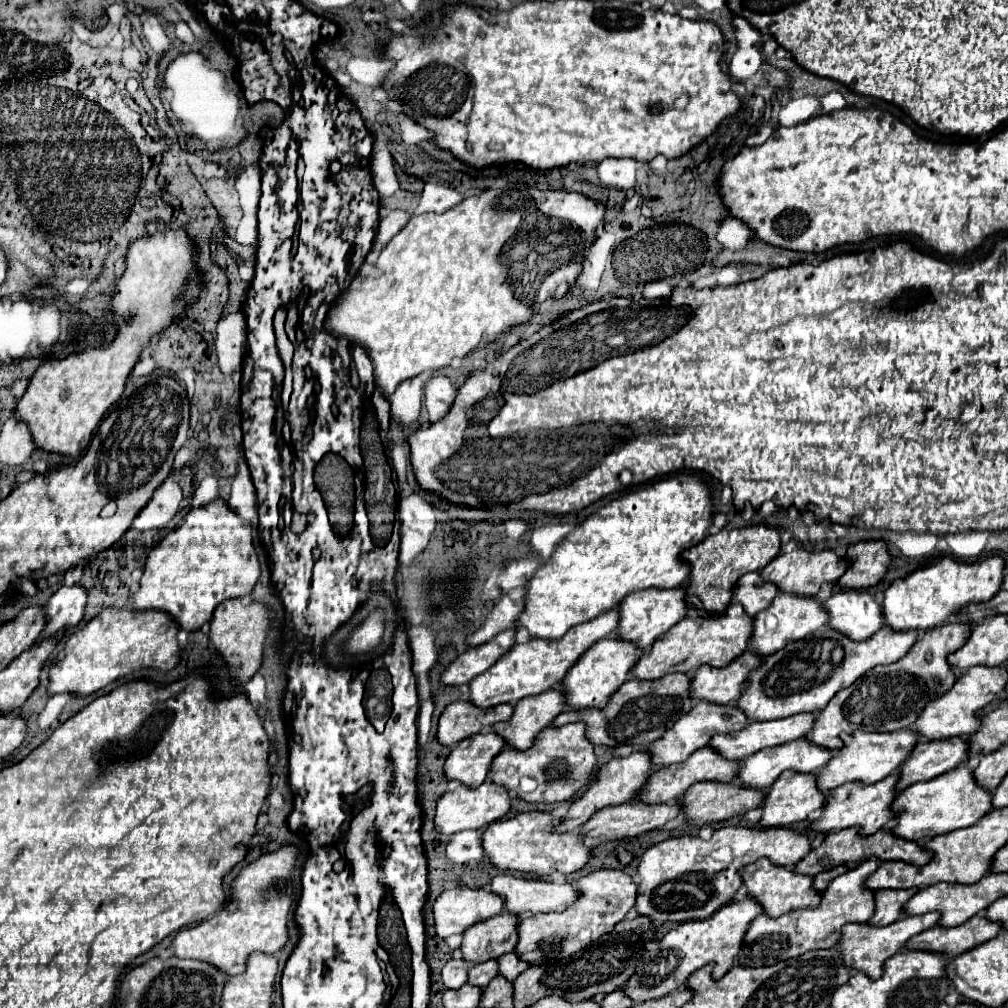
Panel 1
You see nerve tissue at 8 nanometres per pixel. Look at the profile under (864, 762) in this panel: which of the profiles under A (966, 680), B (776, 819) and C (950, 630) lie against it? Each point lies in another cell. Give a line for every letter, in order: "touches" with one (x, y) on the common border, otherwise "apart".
A: touches (914, 734)
B: touches (816, 785)
C: touches (877, 731)

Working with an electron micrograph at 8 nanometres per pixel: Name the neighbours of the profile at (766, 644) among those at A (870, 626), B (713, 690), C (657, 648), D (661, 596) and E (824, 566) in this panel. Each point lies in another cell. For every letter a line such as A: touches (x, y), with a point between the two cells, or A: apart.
A: touches (825, 613)
B: touches (754, 653)
C: touches (749, 632)
D: apart
E: touches (796, 595)

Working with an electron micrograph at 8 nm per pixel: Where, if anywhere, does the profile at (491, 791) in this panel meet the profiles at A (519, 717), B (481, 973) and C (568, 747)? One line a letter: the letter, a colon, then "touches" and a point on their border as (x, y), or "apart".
A: apart
B: apart
C: touches (499, 785)

